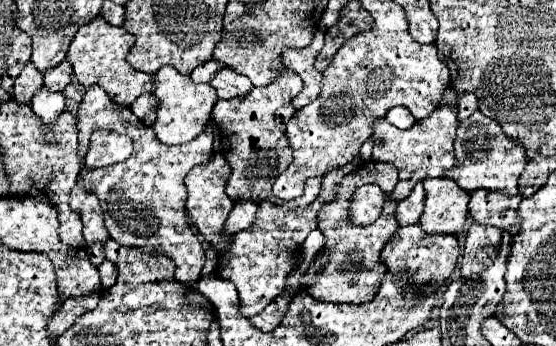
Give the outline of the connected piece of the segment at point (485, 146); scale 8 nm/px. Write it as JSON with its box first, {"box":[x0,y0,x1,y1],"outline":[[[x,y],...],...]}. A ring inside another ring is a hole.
{"box":[447,111,525,195],"outline":[[[475,111],[467,121],[459,123],[455,139],[457,163],[447,171],[447,179],[453,179],[463,191],[489,189],[505,195],[519,193],[519,177],[525,169],[525,151],[513,139],[503,135],[503,129],[493,119],[485,117],[481,111]]]}

